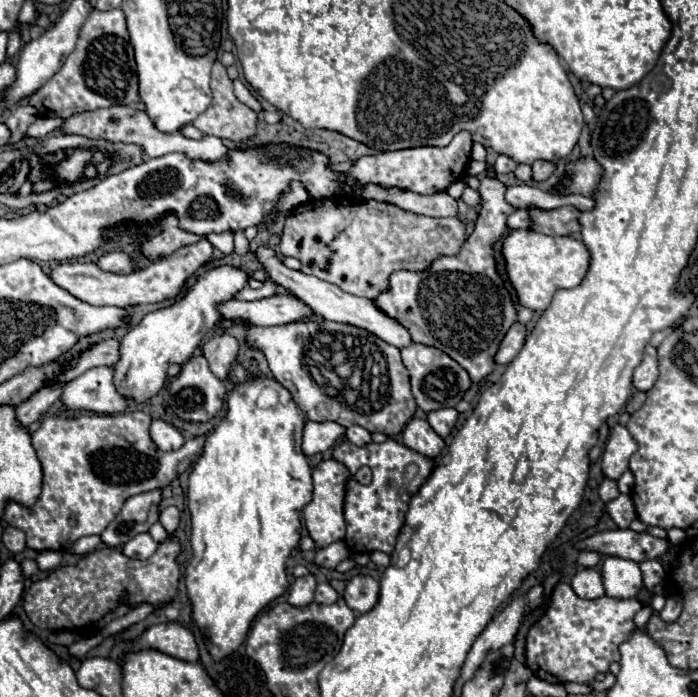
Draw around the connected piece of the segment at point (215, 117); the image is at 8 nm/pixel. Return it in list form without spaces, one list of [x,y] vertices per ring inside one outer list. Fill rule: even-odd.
[[[216,60],[212,66],[212,104],[202,112],[194,126],[204,134],[228,138],[232,142],[250,140],[256,134],[256,112],[238,102],[232,90],[232,80],[226,76],[226,68]]]

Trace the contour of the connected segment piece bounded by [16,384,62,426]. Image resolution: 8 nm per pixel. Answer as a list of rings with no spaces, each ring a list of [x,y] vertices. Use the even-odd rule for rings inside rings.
[[[52,384],[52,388],[40,388],[36,396],[30,396],[24,404],[16,408],[16,420],[20,426],[30,426],[48,410],[50,404],[54,404],[62,394],[62,384]]]

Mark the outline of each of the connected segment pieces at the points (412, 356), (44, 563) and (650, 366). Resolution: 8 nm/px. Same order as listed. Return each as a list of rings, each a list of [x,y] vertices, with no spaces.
[[[412,344],[408,348],[402,348],[402,362],[410,370],[412,394],[416,398],[416,404],[424,412],[432,412],[438,408],[454,408],[464,398],[468,388],[472,386],[468,372],[456,360],[452,360],[448,354],[440,352],[438,348]]]
[[[44,550],[44,552],[38,552],[38,558],[36,558],[40,570],[52,570],[52,568],[58,568],[60,562],[62,562],[62,552],[56,552],[56,550]]]
[[[648,344],[646,346],[646,354],[644,354],[644,360],[642,364],[634,370],[634,386],[636,390],[642,390],[642,392],[648,392],[654,382],[658,378],[658,362],[656,362],[656,350]]]

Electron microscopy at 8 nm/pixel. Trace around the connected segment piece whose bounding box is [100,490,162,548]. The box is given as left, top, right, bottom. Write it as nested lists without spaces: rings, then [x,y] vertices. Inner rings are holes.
[[[152,490],[128,498],[110,526],[106,526],[106,530],[100,534],[100,540],[110,548],[122,548],[136,534],[148,532],[158,520],[160,494],[160,490]]]

